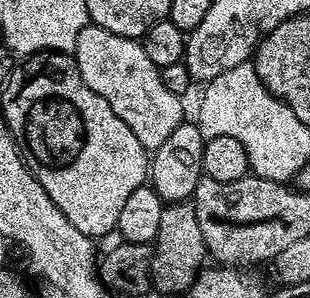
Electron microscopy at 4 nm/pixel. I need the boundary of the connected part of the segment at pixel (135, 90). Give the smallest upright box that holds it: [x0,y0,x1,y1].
[74,22,185,150]

